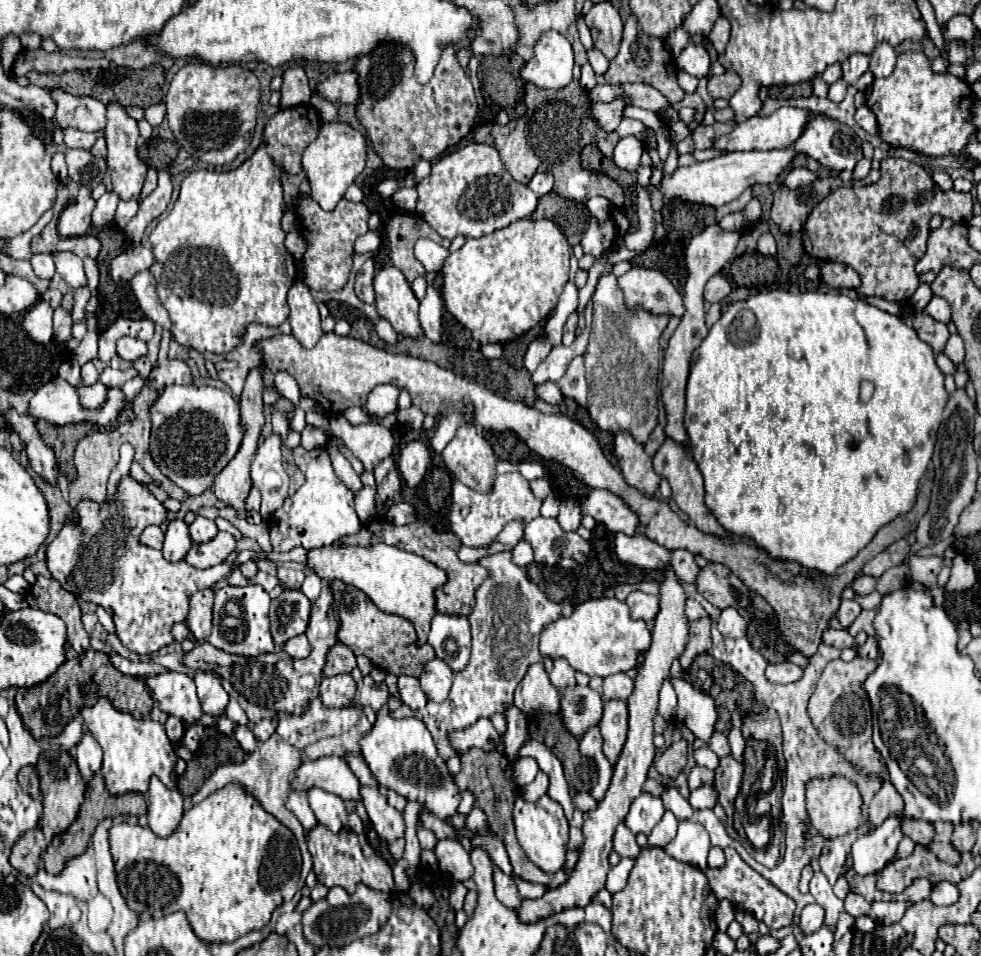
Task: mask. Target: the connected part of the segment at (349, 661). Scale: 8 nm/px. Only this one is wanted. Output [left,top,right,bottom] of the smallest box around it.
[324,643,356,677]

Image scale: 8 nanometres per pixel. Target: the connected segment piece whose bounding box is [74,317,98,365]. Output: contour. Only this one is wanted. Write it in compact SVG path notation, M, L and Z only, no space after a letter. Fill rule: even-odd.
M92 317L88 321L88 333L86 337L80 341L78 349L74 351L74 359L84 365L88 361L92 361L96 357L96 351L98 351L98 329L96 329L96 317Z

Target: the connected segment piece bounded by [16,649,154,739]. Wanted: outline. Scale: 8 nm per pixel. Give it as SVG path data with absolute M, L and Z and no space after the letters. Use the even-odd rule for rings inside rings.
M87 649L79 657L66 660L44 683L18 689L16 709L30 733L36 739L42 739L58 735L74 715L78 715L84 707L94 705L100 697L108 697L112 699L112 703L116 703L116 707L132 711L136 719L148 717L154 705L152 691L142 677L120 673L118 669L114 669L104 652Z

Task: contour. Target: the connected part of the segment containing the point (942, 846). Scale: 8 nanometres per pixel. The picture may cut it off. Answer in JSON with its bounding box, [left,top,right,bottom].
[928,841,960,863]

